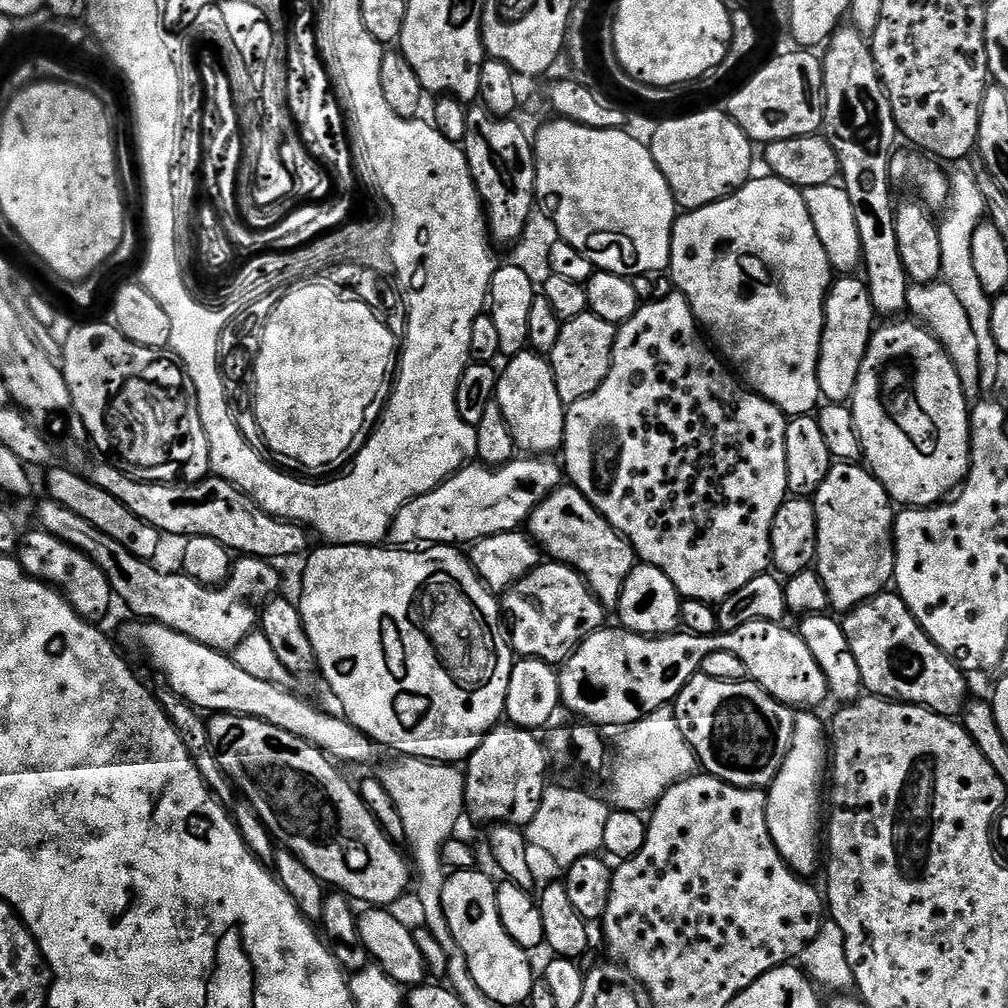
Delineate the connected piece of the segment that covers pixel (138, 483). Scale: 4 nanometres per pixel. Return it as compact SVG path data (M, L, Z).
M99 462L90 471L90 479L93 484L97 484L106 494L114 494L122 506L130 510L130 514L138 514L142 522L157 528L165 537L180 536L201 536L202 538L214 538L214 542L222 542L233 553L240 556L258 556L261 560L277 562L283 556L296 556L299 552L307 553L308 536L310 532L303 524L295 523L291 520L281 520L278 516L272 516L266 510L262 510L246 495L242 490L238 490L230 482L215 474L209 474L197 484L185 484L183 482L173 482L170 484L156 484L152 480L135 480L133 476L127 476L120 468L107 462Z

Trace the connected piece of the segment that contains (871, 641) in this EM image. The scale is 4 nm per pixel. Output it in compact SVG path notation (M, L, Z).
M885 590L873 600L858 605L843 617L842 623L846 642L850 642L850 654L858 662L858 674L862 674L864 687L871 695L919 704L949 718L963 713L970 700L969 677L924 633L904 599L895 591Z

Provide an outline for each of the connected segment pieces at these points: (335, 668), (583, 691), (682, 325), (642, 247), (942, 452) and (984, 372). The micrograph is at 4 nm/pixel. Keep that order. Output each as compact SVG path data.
M333 544L320 547L324 548L318 549L316 553L313 551L307 557L309 560L304 568L304 585L300 588L298 607L302 622L306 626L306 634L310 638L310 646L314 646L319 675L324 675L329 690L336 695L341 708L339 711L344 719L349 720L353 726L365 732L385 749L393 748L393 753L441 762L467 761L472 752L478 750L485 736L501 723L506 706L506 690L510 686L514 653L508 642L506 625L500 615L499 599L480 581L467 555L451 544L433 544L423 550L366 544Z
M765 620L746 622L746 626L738 626L738 630L720 632L714 636L696 636L692 632L677 630L667 636L643 636L630 632L623 626L605 626L590 634L572 651L572 657L564 661L560 673L560 702L565 709L569 708L581 721L593 726L604 724L620 724L627 726L649 716L654 710L671 705L676 695L690 682L692 676L700 672L700 663L706 654L729 652L734 658L742 661L748 671L747 679L760 684L776 699L793 710L816 710L819 704L829 699L830 693L826 674L822 674L822 666L814 662L814 654L810 654L810 646L801 638L799 631L784 628L783 623L775 624Z
M675 290L669 292L669 296L664 296L661 300L641 303L636 313L625 324L617 327L610 374L606 374L602 386L598 386L594 394L567 405L564 414L562 468L567 479L568 476L572 479L569 480L571 487L577 488L590 502L590 506L594 506L594 510L598 510L598 514L602 514L602 518L606 518L606 522L610 522L610 526L614 526L614 530L618 530L618 534L630 542L643 563L662 570L662 574L666 574L666 578L674 582L683 599L701 600L716 606L721 600L730 598L734 590L742 590L742 586L746 586L750 578L765 575L772 564L770 530L774 526L774 514L778 514L778 510L790 496L786 482L786 426L789 417L733 375L729 365L713 351L709 341L702 335L702 329L696 322L687 298Z
M552 118L549 124L544 124L537 130L536 136L534 132L534 151L536 153L536 204L539 211L541 208L552 219L552 224L556 227L555 235L559 239L565 240L570 246L574 246L574 250L578 250L582 254L586 254L586 258L590 258L593 269L637 278L636 276L648 276L651 272L660 272L663 268L665 271L671 265L672 227L676 225L678 205L676 199L672 197L672 191L662 170L658 170L658 166L654 162L651 147L645 141L643 144L642 141L635 140L624 128L591 128L569 120Z
M897 319L888 322L885 328L877 327L872 334L872 340L866 350L866 358L862 358L862 370L858 370L858 382L854 386L854 394L850 407L854 414L854 426L864 451L862 460L869 472L875 476L877 482L887 490L888 497L897 505L909 508L930 508L945 498L951 497L964 483L968 475L968 466L972 462L972 433L970 431L970 401L964 397L962 382L958 378L958 370L954 370L954 362L946 354L943 344L933 332L929 332L923 323L913 322L911 319Z
M971 171L960 172L956 177L954 175L951 177L950 203L944 214L944 220L939 221L942 242L942 280L950 286L950 290L954 290L954 295L960 299L966 314L969 315L970 326L977 335L980 390L981 393L992 394L1000 380L1002 353L995 345L994 334L991 333L992 300L982 288L982 282L979 281L978 273L975 271L974 256L971 253L974 230L986 216L980 186Z

